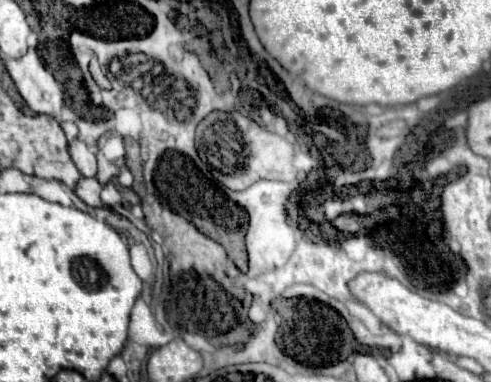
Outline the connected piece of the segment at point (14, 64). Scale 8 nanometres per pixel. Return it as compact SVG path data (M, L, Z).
M29 49L19 59L3 59L3 63L31 111L59 117L63 107L61 83L45 69L35 49Z

